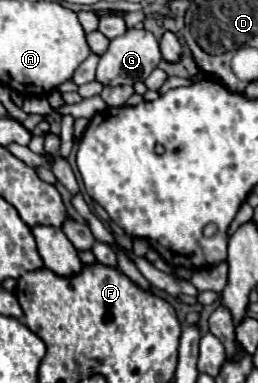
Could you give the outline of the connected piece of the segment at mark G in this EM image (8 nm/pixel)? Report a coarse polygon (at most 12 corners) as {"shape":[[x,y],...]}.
{"shape":[[128,29],[110,41],[96,79],[144,81],[160,61],[158,39]]}

